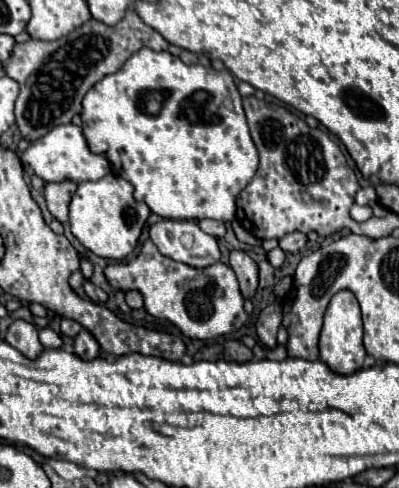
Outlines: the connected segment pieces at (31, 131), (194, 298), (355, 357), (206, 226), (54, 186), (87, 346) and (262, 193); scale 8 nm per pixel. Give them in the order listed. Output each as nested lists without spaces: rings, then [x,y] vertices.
[[[128,9],[124,21],[118,21],[112,27],[90,19],[56,41],[30,39],[26,43],[18,43],[10,59],[2,65],[6,75],[20,83],[20,95],[16,101],[16,127],[20,129],[22,137],[36,141],[56,125],[70,123],[70,119],[82,111],[82,99],[88,89],[102,77],[118,71],[124,61],[142,47],[164,51],[168,49],[168,41],[164,41],[152,27],[142,23],[134,9]]]
[[[148,239],[144,241],[136,259],[108,265],[104,273],[110,285],[116,289],[138,289],[144,295],[146,311],[158,319],[174,323],[186,337],[214,339],[238,331],[248,321],[248,313],[244,311],[244,297],[238,289],[238,279],[234,271],[220,261],[204,269],[194,269],[164,257]]]
[[[340,291],[332,297],[324,315],[324,327],[320,333],[320,359],[332,371],[340,375],[348,375],[362,368],[364,357],[366,357],[366,349],[362,345],[362,317],[358,301],[350,291]]]
[[[200,219],[198,221],[200,229],[204,229],[204,233],[212,235],[212,237],[224,237],[226,233],[226,227],[222,221],[212,221],[212,219]]]
[[[62,181],[62,183],[46,183],[44,187],[44,199],[48,205],[48,211],[60,221],[66,223],[68,221],[68,205],[72,199],[72,193],[76,191],[76,183],[74,181]]]
[[[82,329],[80,335],[74,339],[74,353],[84,361],[96,359],[100,355],[100,347],[98,347],[96,339],[86,329]]]
[[[244,97],[242,105],[260,157],[254,179],[236,199],[236,217],[242,227],[258,239],[282,239],[292,231],[316,231],[326,237],[342,227],[368,235],[370,231],[364,229],[366,222],[358,223],[348,213],[360,185],[340,147],[328,137],[328,131],[310,129],[306,121],[286,107],[256,97]]]

